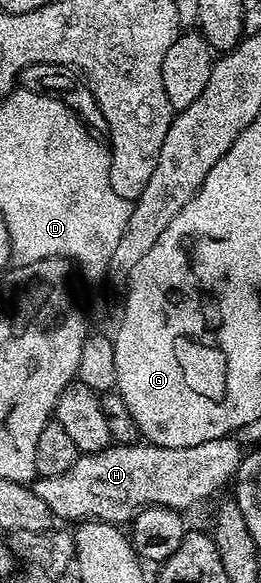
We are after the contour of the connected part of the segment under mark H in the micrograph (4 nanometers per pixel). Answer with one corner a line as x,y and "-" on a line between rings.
231,436
188,448
158,448
146,442
112,443
100,452
80,454
65,474
39,476
33,487
37,498
49,506
52,517
127,526
148,506
184,510
209,499
218,488
236,479
244,455
244,445

